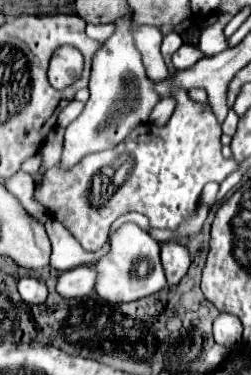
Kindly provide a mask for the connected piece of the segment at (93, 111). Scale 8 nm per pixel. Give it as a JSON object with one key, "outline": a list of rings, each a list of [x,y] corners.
{"outline":[[[121,17],[115,21],[113,37],[107,39],[101,45],[99,53],[93,57],[89,77],[91,97],[83,113],[65,129],[65,147],[59,165],[63,169],[69,169],[77,165],[85,155],[111,149],[123,141],[131,129],[135,129],[135,125],[149,121],[153,107],[161,101],[161,97],[155,97],[155,89],[151,89],[151,85],[153,81],[147,77],[141,53],[137,51],[131,37],[131,17]]]}

